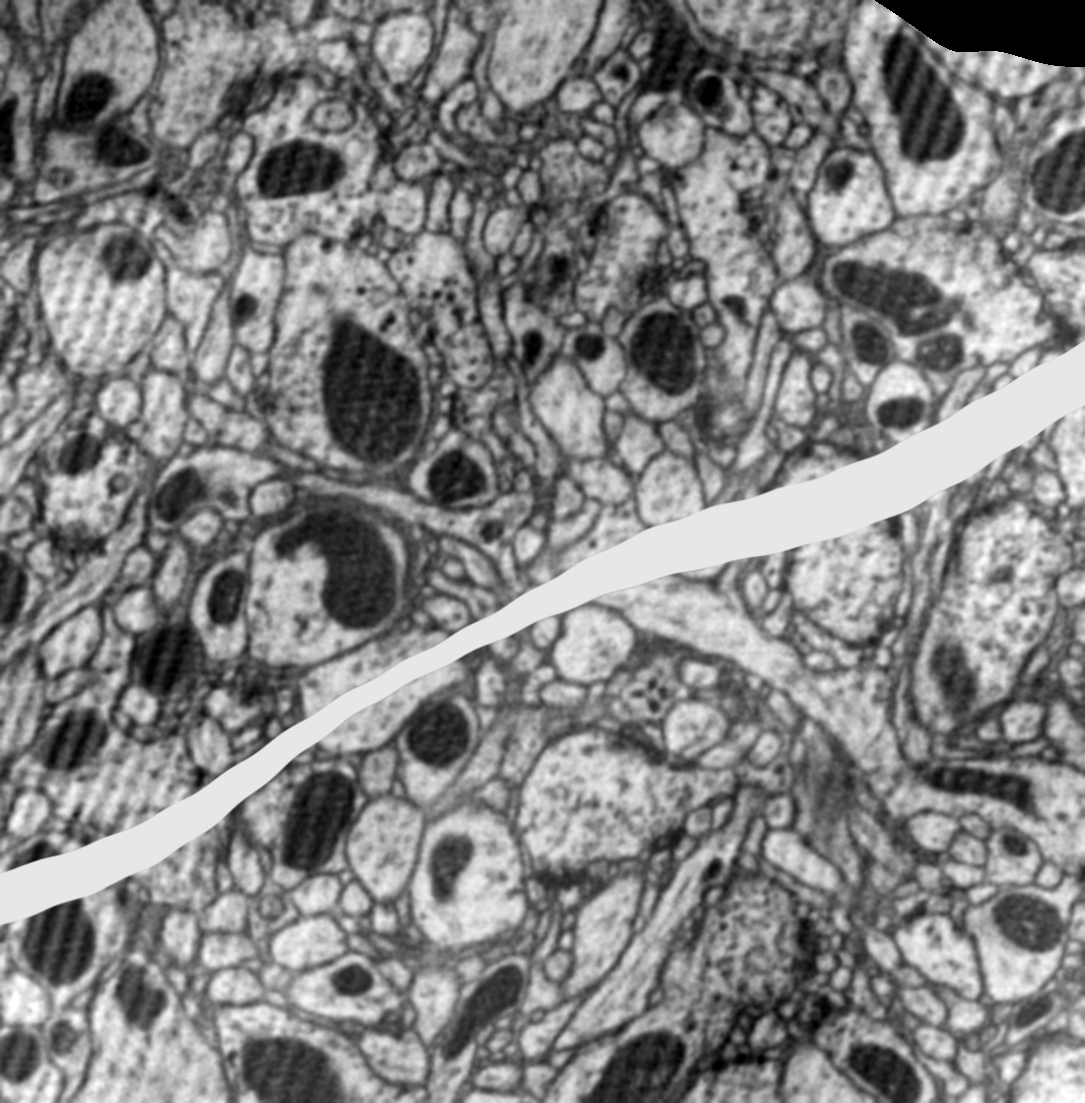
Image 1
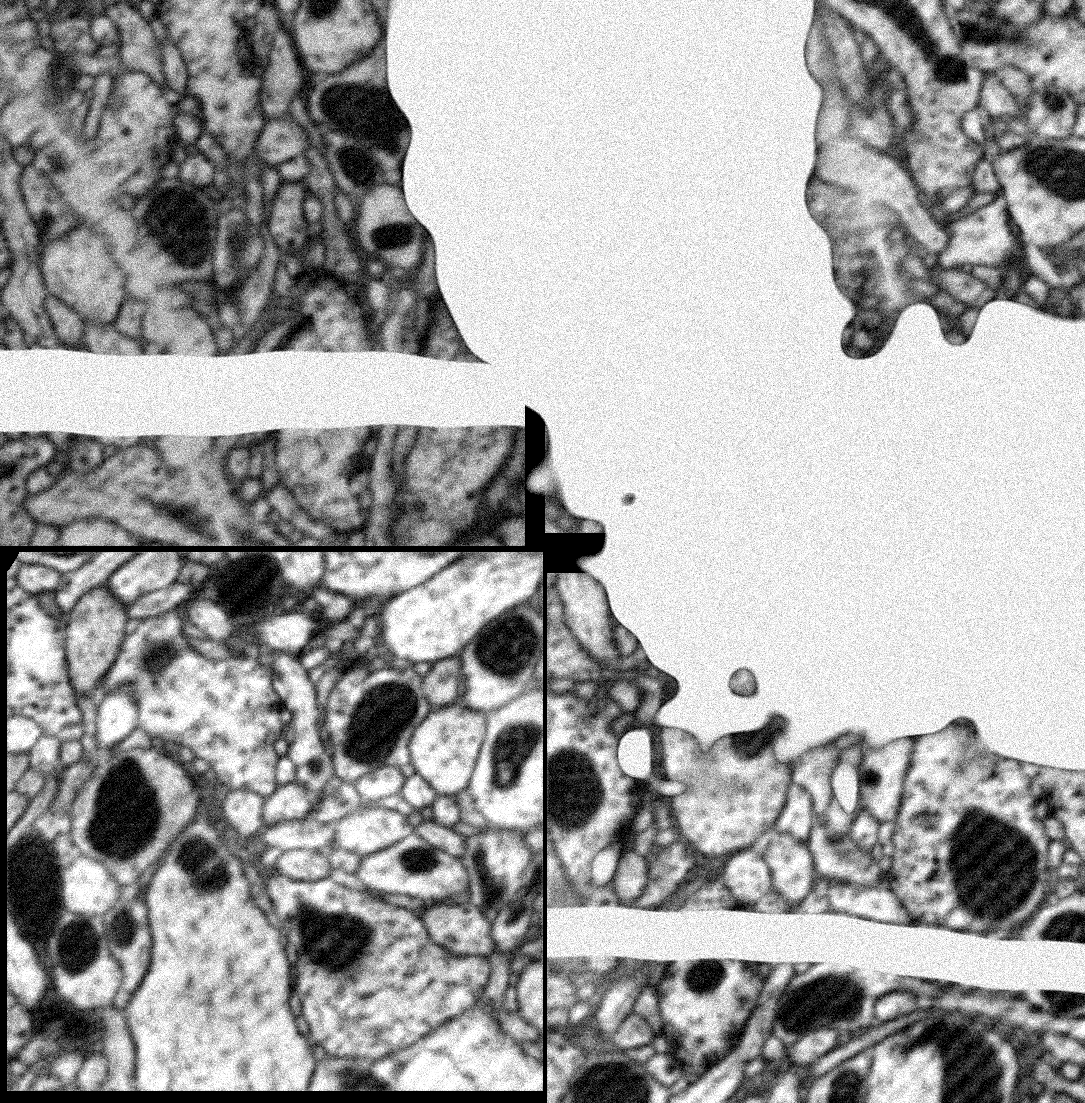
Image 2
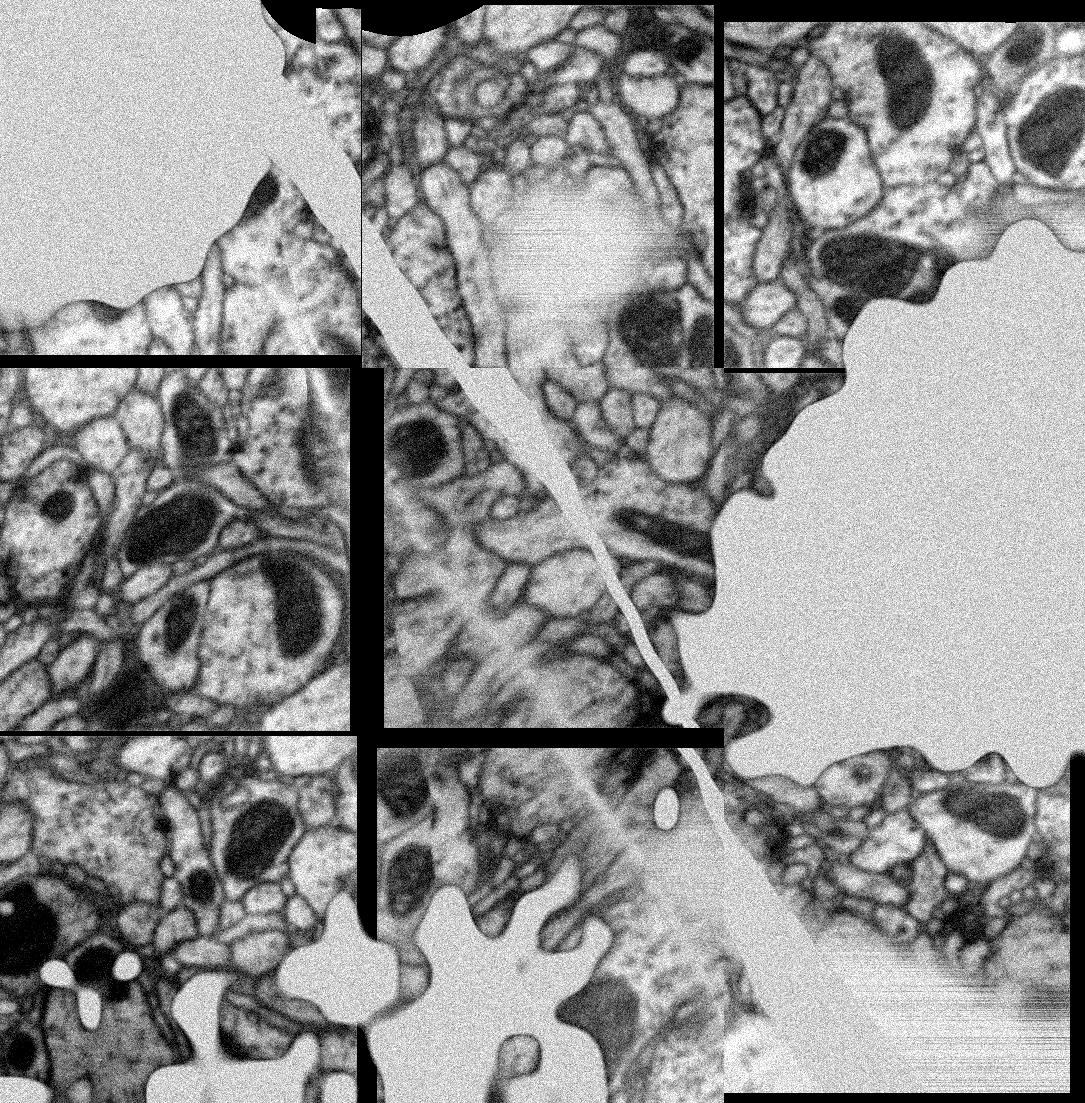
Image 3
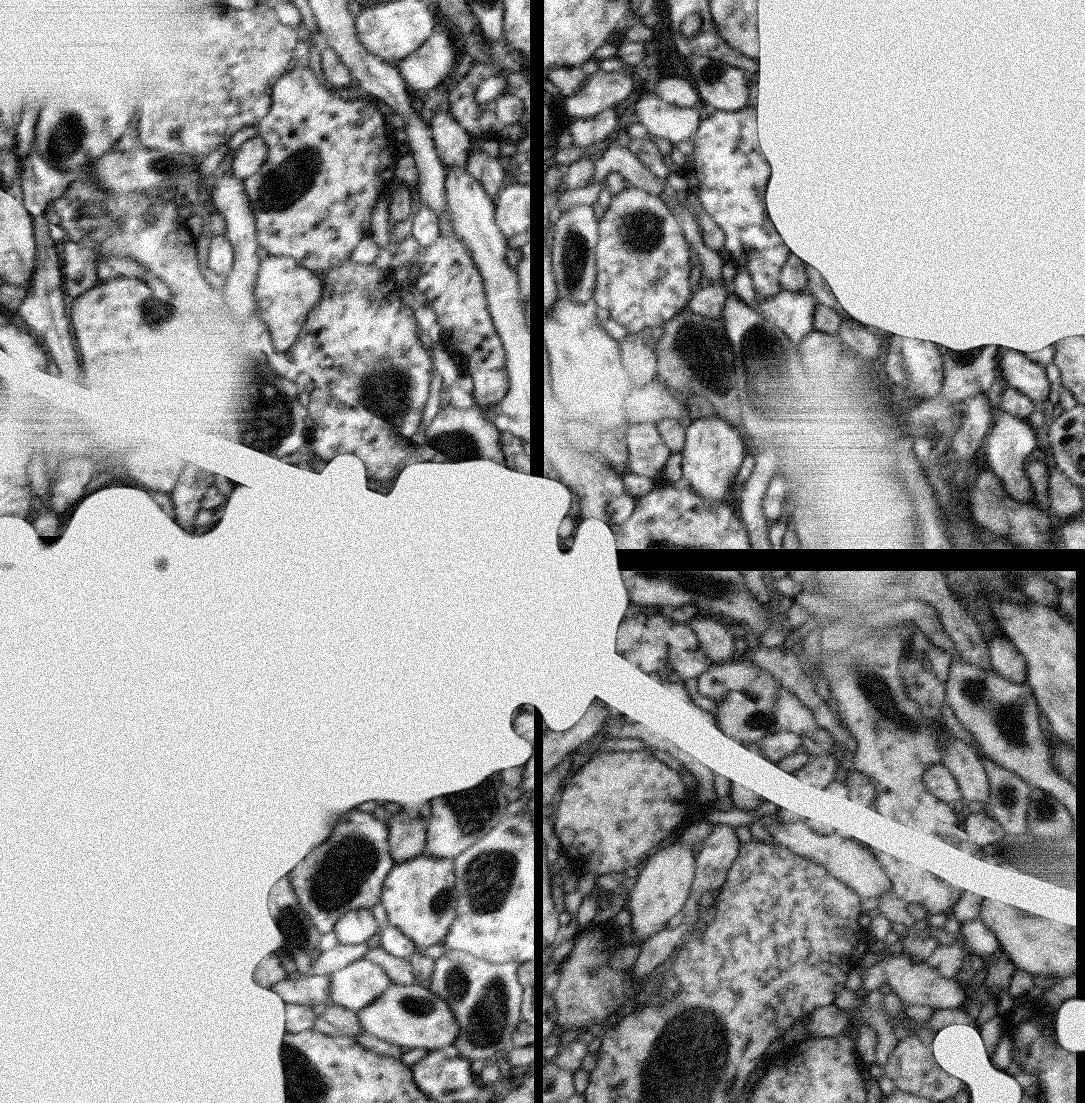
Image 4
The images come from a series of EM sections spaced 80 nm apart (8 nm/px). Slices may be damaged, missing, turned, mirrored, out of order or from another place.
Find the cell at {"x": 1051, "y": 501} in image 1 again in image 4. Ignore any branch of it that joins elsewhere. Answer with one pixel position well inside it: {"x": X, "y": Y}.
{"x": 1020, "y": 374}

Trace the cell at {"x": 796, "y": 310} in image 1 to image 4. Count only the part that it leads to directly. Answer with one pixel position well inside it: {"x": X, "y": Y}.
{"x": 793, "y": 312}

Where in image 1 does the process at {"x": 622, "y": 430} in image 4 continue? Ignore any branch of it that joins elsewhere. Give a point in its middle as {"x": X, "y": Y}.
{"x": 600, "y": 479}

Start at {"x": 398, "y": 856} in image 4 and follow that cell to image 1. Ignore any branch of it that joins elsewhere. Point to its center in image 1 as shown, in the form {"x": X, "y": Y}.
{"x": 377, "y": 774}

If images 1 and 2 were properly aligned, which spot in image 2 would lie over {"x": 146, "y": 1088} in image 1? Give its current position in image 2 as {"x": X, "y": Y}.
{"x": 208, "y": 970}

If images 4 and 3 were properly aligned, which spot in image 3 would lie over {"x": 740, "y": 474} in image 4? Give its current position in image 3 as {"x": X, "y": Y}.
{"x": 706, "y": 451}

